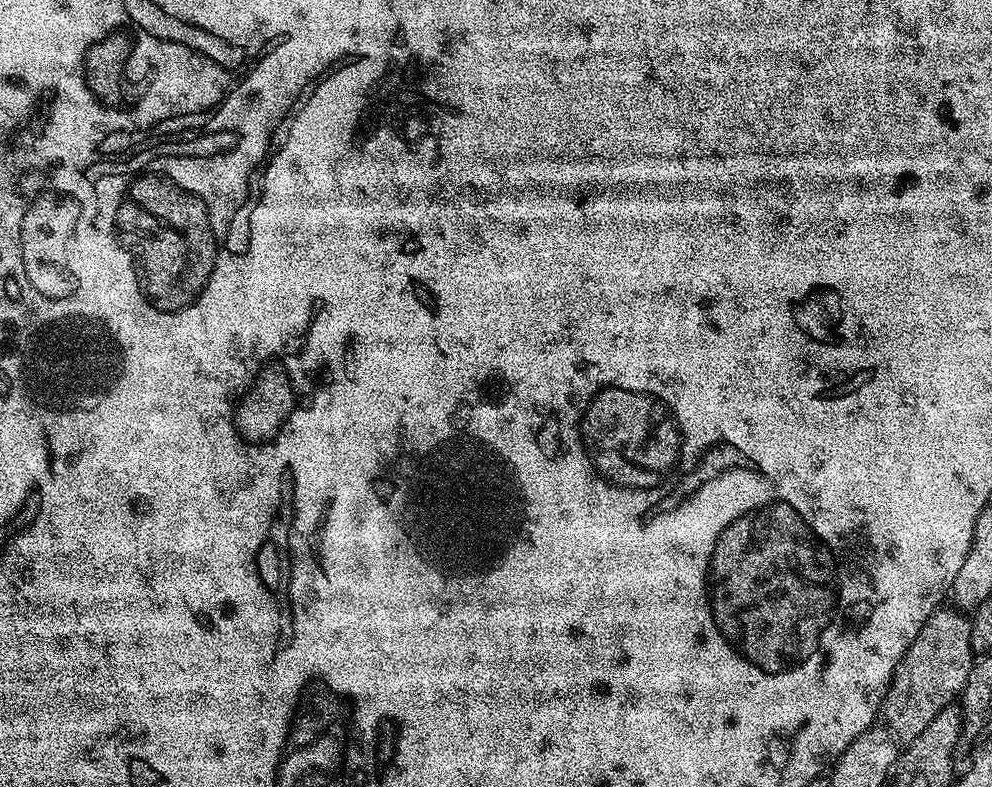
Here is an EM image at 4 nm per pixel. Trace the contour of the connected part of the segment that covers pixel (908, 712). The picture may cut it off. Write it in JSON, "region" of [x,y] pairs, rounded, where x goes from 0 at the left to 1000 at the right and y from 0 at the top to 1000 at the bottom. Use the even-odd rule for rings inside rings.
{"region":[[[960,770],[945,773],[929,801],[925,801],[925,811],[917,816],[909,841],[905,841],[895,879],[891,883],[889,915],[908,947],[921,943],[921,938],[925,938],[938,917],[942,917],[944,909],[971,879],[982,842],[978,821],[979,794],[979,787],[971,776]]]}

